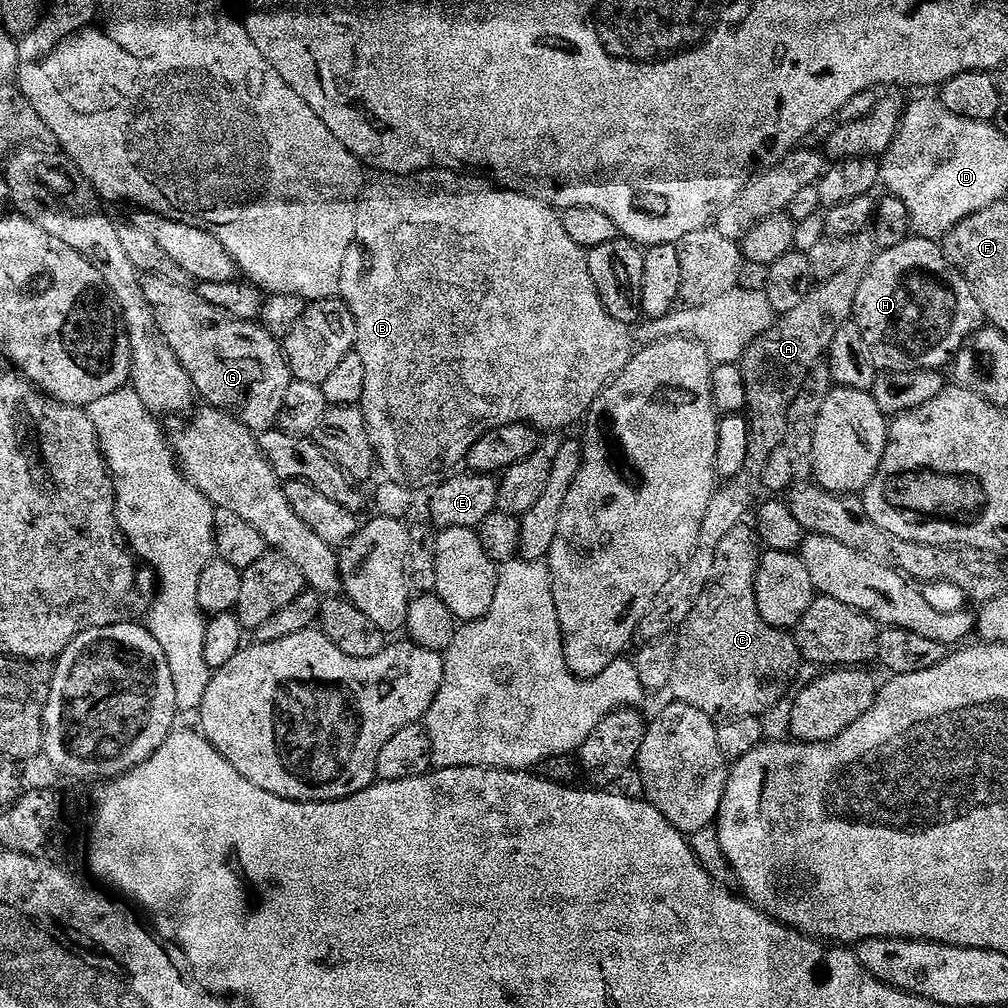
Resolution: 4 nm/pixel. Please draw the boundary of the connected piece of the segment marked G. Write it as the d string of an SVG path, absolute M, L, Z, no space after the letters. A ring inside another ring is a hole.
M144 276L146 302L156 315L162 338L190 374L205 405L228 412L253 434L277 427L293 374L284 357L284 346L255 320L239 320L210 306L199 291L174 286L166 278Z

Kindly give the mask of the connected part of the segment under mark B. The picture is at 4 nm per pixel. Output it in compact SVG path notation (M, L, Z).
M425 168L422 172L384 174L376 179L380 180L374 181L369 188L367 185L361 191L360 199L356 202L356 241L352 243L350 250L346 250L346 262L342 262L342 278L340 279L338 296L339 299L344 301L344 305L350 310L350 314L354 314L354 322L356 323L356 346L354 350L362 358L362 362L366 366L366 390L362 394L359 407L364 410L364 417L372 434L372 445L376 450L376 459L382 472L384 468L384 476L389 481L401 483L402 486L413 490L419 490L419 488L428 490L445 479L455 469L452 467L459 460L461 463L467 457L470 446L474 446L474 442L478 442L478 438L482 438L482 434L486 434L498 426L531 424L533 428L547 433L546 431L556 432L559 428L568 428L571 424L578 423L579 420L581 423L588 413L591 412L592 403L600 397L601 390L632 361L634 355L632 340L634 344L634 336L633 333L632 336L628 333L631 332L629 325L618 322L614 318L610 318L610 314L606 314L606 306L602 306L602 298L598 298L598 290L594 286L594 278L590 278L587 251L582 246L578 246L578 242L572 241L570 234L566 234L566 226L562 226L560 221L561 213L553 208L551 204L542 202L538 198L527 196L521 192L512 192L508 188L497 186L491 179L481 178L476 174L465 174L463 171L451 168Z

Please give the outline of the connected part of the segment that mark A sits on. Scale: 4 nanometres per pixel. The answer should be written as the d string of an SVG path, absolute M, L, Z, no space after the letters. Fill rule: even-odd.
M871 231L861 232L855 237L855 242L854 258L846 270L834 274L834 278L817 283L806 294L806 298L794 306L794 310L783 313L772 328L766 330L766 334L759 336L744 351L739 366L742 382L746 382L746 415L750 426L750 447L746 450L746 463L742 470L738 470L738 474L734 474L732 480L713 492L706 506L706 514L702 517L702 526L698 530L698 542L694 542L694 554L690 554L688 561L673 574L670 582L658 590L658 598L650 602L646 618L638 622L637 641L671 637L684 620L690 618L690 610L694 610L702 590L710 582L710 574L714 574L714 554L718 554L718 545L726 538L726 534L730 534L730 530L734 530L734 526L745 523L753 509L761 503L766 492L762 473L766 470L770 454L785 447L788 415L790 406L794 406L794 394L798 394L812 367L825 359L830 342L834 342L834 334L838 334L838 326L853 319L858 286L862 286L862 278L866 278L870 266L877 258L876 239L872 237Z

